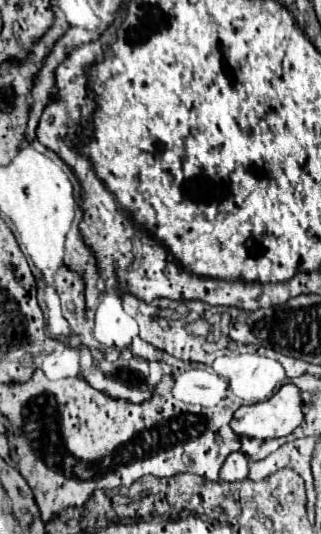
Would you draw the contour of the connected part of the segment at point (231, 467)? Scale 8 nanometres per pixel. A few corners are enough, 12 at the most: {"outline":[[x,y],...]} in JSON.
{"outline":[[235,451],[225,459],[221,481],[247,479],[247,457]]}

